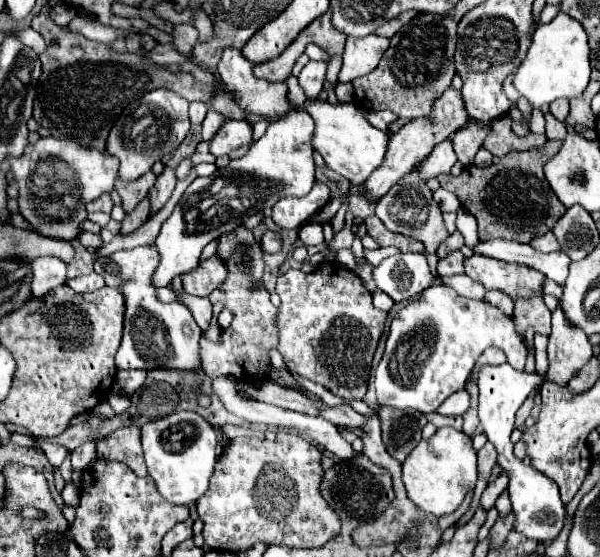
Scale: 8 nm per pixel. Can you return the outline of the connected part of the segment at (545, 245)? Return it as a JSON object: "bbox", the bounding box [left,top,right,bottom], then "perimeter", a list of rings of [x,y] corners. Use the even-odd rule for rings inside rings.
{"bbox":[530,231,560,253],"perimeter":[[[548,231],[548,233],[542,235],[542,237],[532,239],[530,245],[532,245],[536,251],[540,251],[540,253],[550,253],[550,251],[558,251],[558,249],[560,249],[560,245],[556,243],[556,237],[552,235],[552,231]]]}

